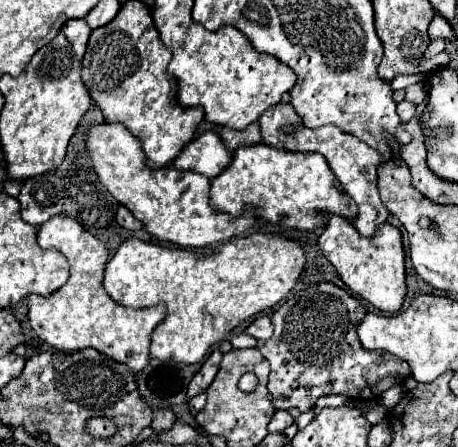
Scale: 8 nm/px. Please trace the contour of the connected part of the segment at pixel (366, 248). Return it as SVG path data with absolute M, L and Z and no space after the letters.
M330 217L324 233L318 239L318 246L354 295L362 297L380 311L386 313L400 311L406 297L406 267L404 267L402 237L394 225L384 223L374 237L366 239L347 219Z

